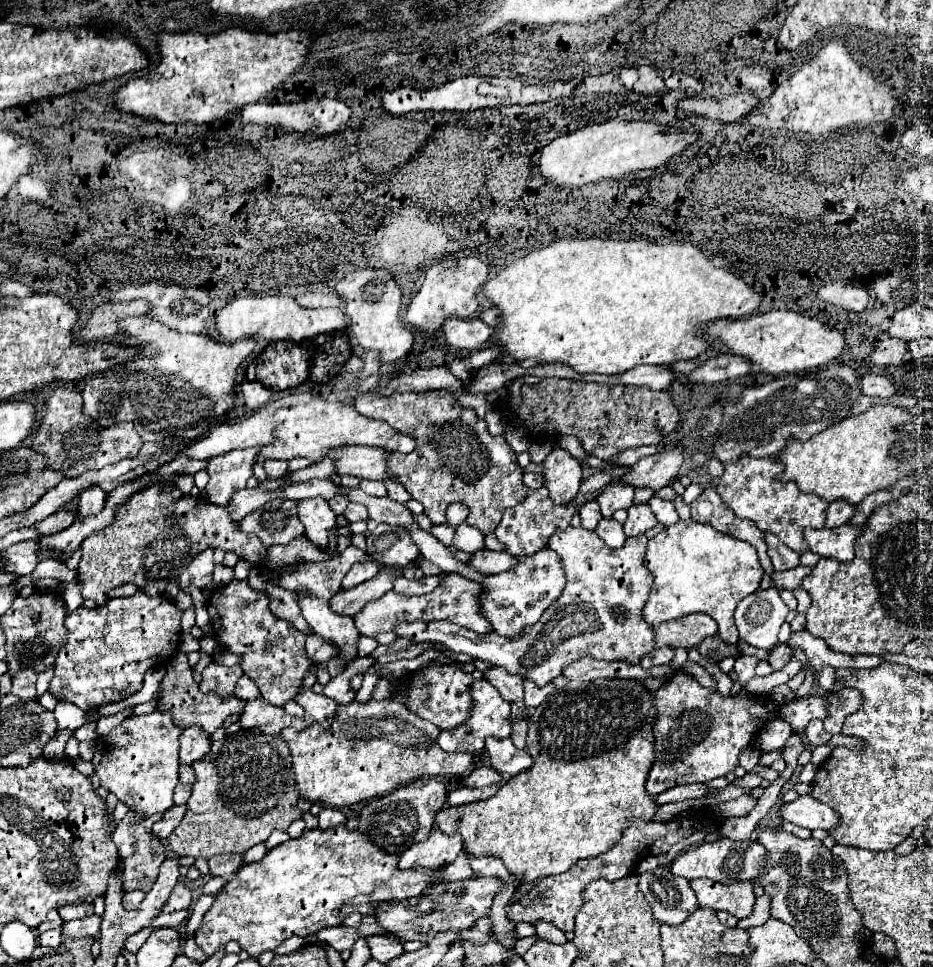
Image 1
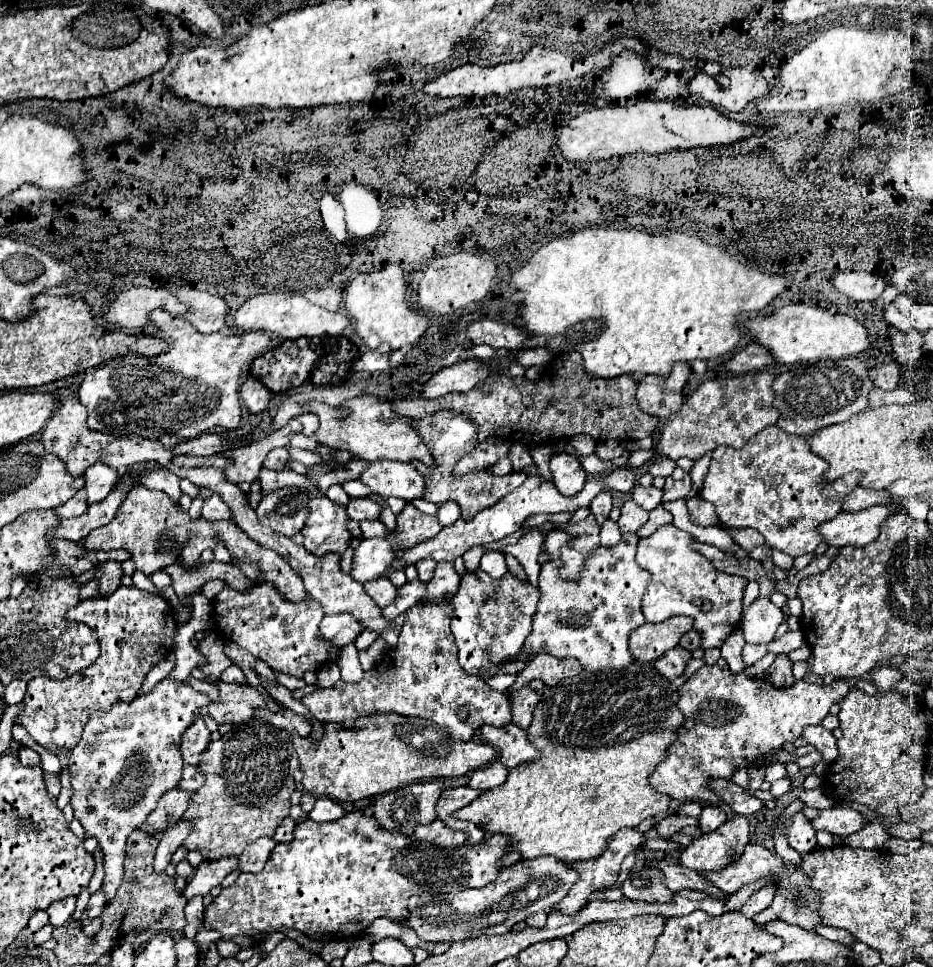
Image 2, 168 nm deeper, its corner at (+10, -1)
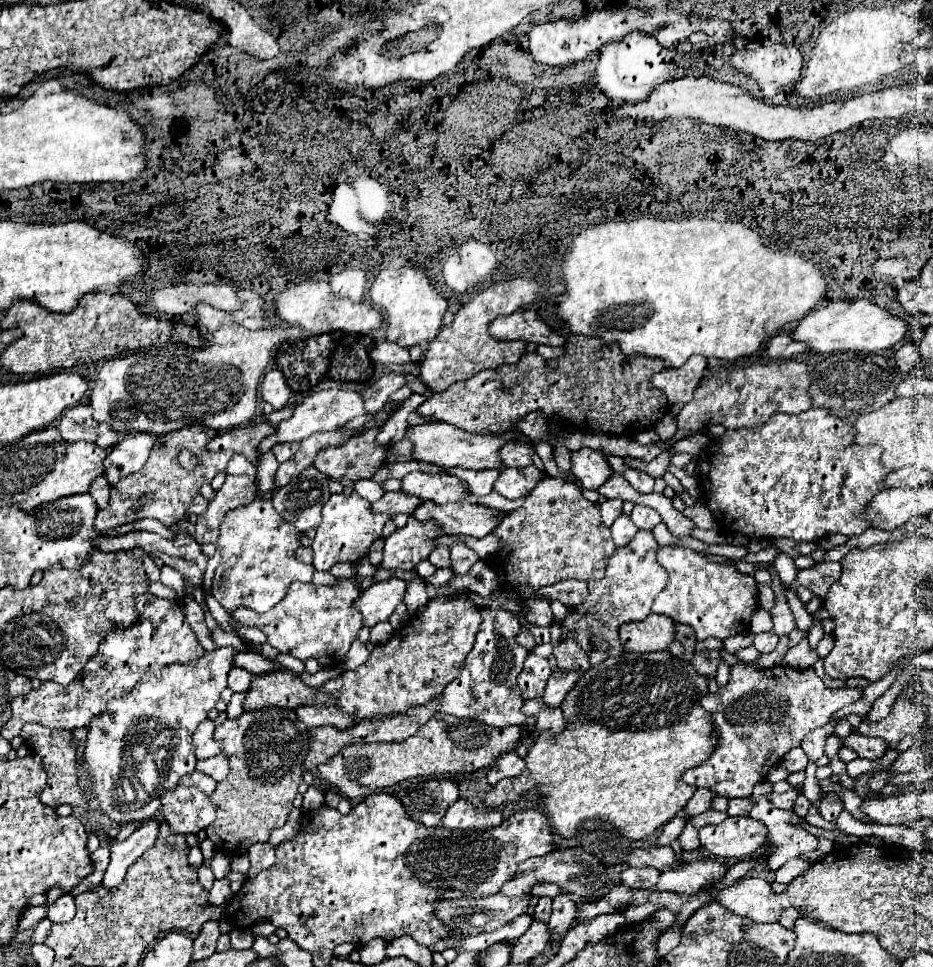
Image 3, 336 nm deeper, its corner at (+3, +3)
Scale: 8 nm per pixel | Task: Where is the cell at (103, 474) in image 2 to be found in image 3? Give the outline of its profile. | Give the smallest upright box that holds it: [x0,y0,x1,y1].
[104,432,156,484]

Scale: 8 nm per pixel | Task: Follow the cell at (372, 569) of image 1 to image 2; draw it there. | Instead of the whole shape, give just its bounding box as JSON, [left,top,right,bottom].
[349,538,395,584]

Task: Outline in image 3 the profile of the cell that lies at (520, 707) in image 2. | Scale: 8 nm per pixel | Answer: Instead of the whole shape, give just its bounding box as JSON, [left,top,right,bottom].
[542,670,580,706]

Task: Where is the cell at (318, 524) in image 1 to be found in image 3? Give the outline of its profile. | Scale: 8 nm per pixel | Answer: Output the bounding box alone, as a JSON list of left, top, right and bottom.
[312,492,392,570]

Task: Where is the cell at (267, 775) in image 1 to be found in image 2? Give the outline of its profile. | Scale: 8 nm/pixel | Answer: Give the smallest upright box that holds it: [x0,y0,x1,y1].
[181,718,297,860]

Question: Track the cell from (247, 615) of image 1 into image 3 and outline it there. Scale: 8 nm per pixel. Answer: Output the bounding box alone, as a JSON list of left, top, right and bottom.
[232,578,364,666]

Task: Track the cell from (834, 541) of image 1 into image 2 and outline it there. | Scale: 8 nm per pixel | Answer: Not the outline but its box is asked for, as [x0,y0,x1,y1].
[817,506,895,548]

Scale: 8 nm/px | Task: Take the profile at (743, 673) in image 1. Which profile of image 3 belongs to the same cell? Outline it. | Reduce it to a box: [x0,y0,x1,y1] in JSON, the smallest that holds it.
[754,632,780,652]

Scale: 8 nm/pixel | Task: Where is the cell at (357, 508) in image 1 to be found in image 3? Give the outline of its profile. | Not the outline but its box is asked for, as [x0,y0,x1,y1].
[372,492,422,516]

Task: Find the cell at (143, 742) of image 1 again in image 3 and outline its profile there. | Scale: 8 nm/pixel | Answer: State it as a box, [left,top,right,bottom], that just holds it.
[82,646,236,834]

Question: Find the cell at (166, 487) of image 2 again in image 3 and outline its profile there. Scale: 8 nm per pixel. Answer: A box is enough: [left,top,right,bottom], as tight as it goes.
[96,426,234,532]

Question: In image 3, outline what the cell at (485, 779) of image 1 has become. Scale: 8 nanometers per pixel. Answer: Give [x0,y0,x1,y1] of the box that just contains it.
[488,752,524,784]

